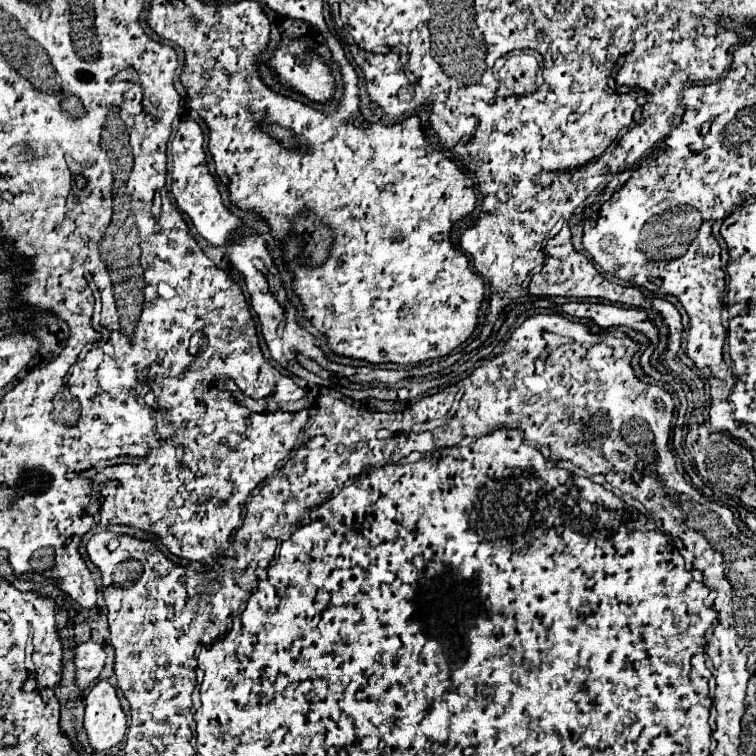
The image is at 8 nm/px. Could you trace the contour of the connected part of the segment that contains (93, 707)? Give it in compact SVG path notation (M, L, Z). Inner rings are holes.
M97 679L93 689L89 691L89 695L85 697L85 729L89 735L89 743L101 751L111 749L113 745L121 743L125 737L125 729L127 729L125 727L125 713L119 705L115 687L107 679Z

